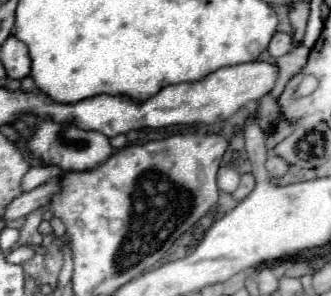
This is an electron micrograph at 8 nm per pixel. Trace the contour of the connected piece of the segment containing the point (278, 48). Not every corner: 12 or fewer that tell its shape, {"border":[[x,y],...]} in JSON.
{"border":[[283,32],[271,38],[267,52],[273,58],[291,52],[291,36]]}

